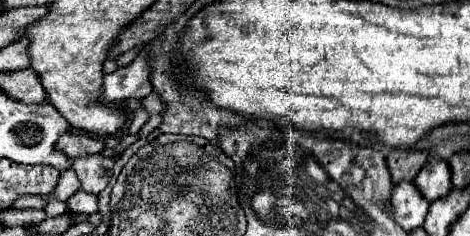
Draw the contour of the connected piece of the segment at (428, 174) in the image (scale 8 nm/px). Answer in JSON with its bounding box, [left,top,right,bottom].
[415,159,451,201]

